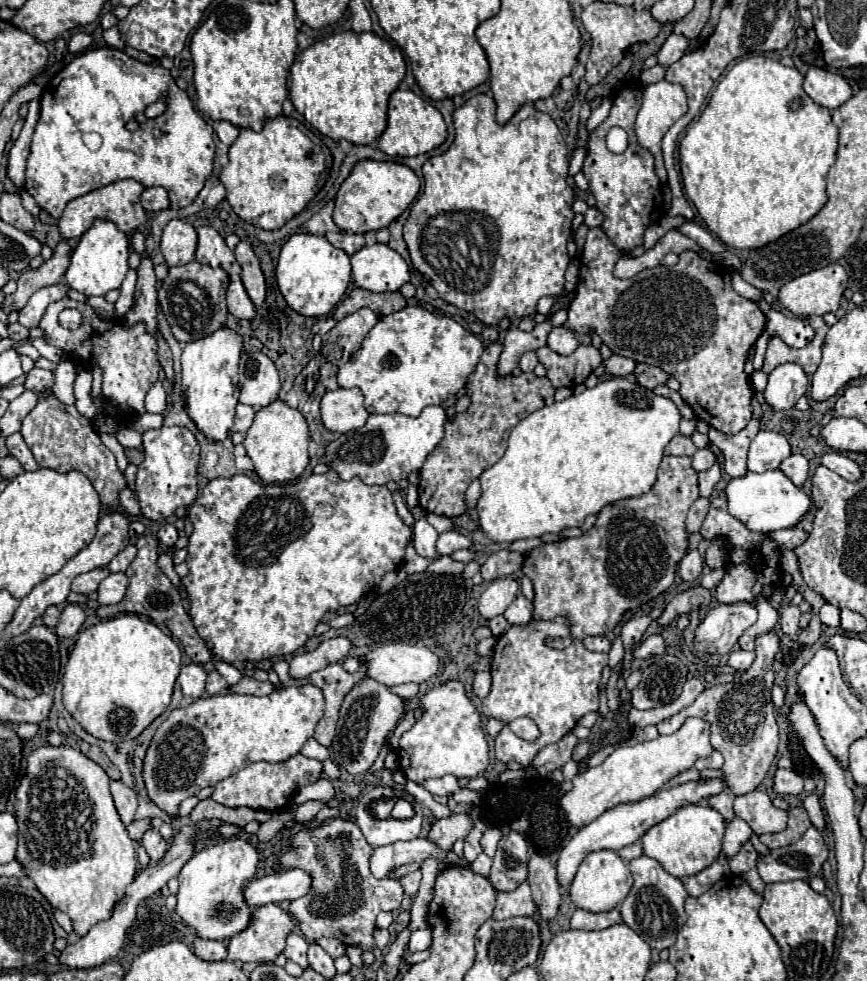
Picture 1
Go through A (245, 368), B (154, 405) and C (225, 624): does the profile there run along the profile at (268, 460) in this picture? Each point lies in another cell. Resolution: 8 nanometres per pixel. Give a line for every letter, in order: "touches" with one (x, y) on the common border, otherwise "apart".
A: touches (268, 404)
B: apart
C: touches (275, 483)

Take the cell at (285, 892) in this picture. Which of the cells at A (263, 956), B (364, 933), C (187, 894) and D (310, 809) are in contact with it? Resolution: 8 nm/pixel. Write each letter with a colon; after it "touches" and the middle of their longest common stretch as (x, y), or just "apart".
A: touches (266, 904)
B: touches (309, 882)
C: touches (244, 895)
D: apart

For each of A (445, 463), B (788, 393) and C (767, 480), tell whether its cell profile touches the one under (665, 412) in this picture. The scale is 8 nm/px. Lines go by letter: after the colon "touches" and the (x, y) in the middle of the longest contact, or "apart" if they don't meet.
A: touches (510, 433)
B: apart
C: apart

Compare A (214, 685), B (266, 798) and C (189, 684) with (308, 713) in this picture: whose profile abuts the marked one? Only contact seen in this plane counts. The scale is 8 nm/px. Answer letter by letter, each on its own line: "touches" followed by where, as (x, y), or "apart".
A: touches (215, 694)
B: touches (256, 761)
C: touches (194, 700)

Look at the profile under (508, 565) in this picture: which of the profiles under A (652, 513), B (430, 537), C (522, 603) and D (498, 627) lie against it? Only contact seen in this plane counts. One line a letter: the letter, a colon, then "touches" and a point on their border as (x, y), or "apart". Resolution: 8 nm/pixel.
A: touches (522, 563)
B: apart
C: apart
D: apart

